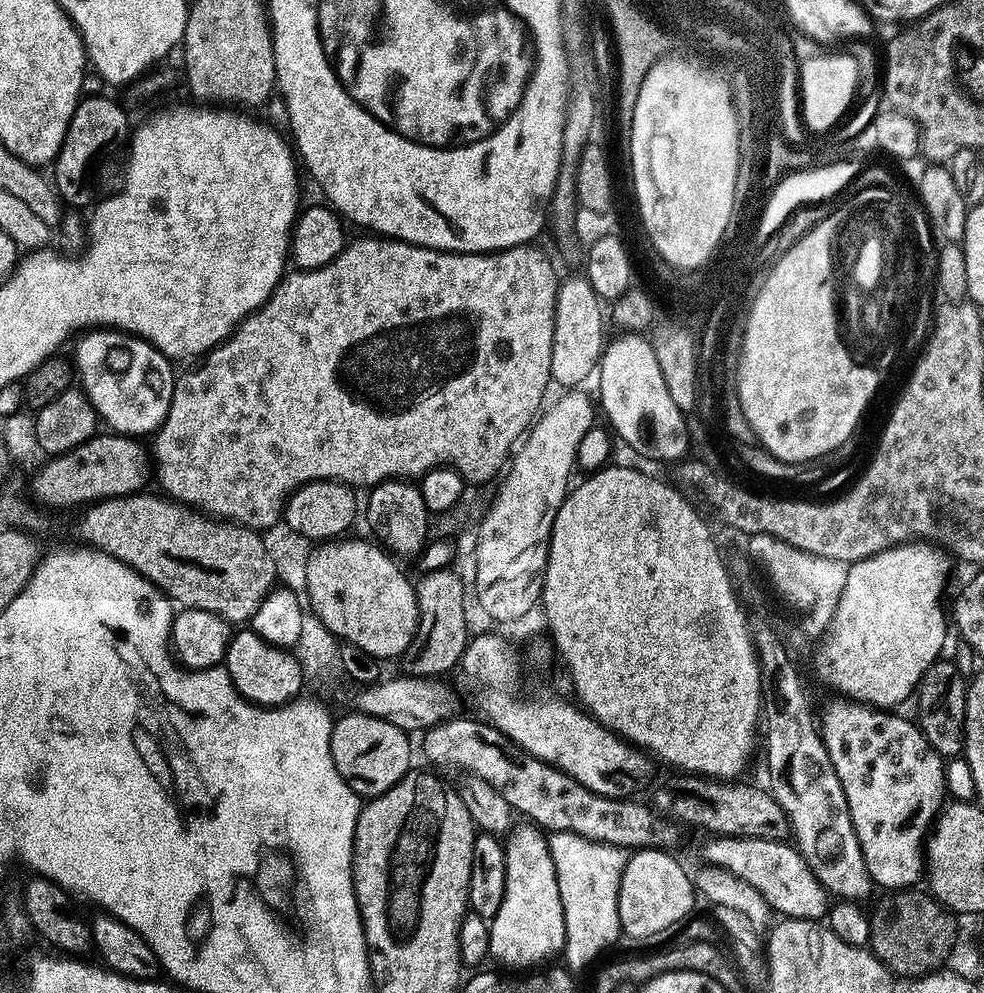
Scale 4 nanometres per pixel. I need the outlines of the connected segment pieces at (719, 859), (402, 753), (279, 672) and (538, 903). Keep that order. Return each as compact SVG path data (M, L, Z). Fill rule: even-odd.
M717 835L708 838L700 848L705 865L721 867L758 890L773 913L781 917L816 920L823 917L830 907L829 893L814 878L810 866L801 858L791 843L766 841L762 838Z
M349 712L349 716L344 716L341 720L339 717L333 723L332 737L328 739L332 761L338 774L352 787L357 796L381 796L413 767L409 733L403 732L390 722L382 722L382 718L368 716L365 712Z
M244 630L233 631L222 665L228 671L237 693L261 708L277 708L279 704L287 704L288 701L297 699L303 693L300 691L304 688L306 677L293 653L283 648L275 648L254 631L240 631Z
M517 825L505 839L506 886L502 906L490 922L488 935L489 957L521 972L535 969L532 967L560 954L566 942L556 865L548 850L547 837L535 825L525 825Z

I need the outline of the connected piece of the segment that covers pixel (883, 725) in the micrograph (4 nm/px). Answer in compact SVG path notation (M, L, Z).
M832 698L824 708L824 713L818 716L818 727L820 736L824 739L826 750L830 754L830 762L834 766L834 774L838 774L838 782L842 782L842 790L846 794L846 806L850 810L850 818L854 822L854 834L858 834L858 846L862 846L862 858L866 862L866 870L872 876L872 883L877 889L883 890L904 890L916 879L921 879L922 869L926 864L926 856L922 849L926 844L926 833L931 829L935 819L940 815L941 808L946 803L946 791L944 787L945 757L938 755L926 742L926 738L920 733L919 727L912 724L904 716L895 716L897 713L892 710L881 710L873 708L870 704L862 704L847 698Z

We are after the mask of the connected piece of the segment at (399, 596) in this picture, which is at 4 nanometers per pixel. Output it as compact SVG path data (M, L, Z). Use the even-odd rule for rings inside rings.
M340 538L335 542L321 543L317 547L320 549L316 548L307 557L305 593L311 615L324 623L338 641L353 644L366 654L375 656L380 662L385 662L391 656L400 656L403 652L405 655L411 649L418 622L413 581L408 581L407 574L396 565L399 563L379 543L366 544L362 540L348 539Z

